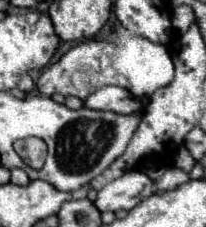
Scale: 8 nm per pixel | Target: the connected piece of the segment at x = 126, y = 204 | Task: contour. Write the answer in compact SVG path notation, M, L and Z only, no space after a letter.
M128 171L98 191L94 205L100 211L130 211L154 193L154 181L142 171Z

